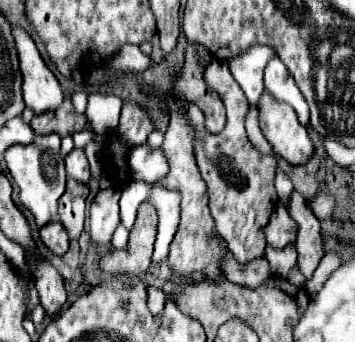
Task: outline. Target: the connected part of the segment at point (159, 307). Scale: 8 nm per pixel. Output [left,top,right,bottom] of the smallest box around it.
[148,287,166,315]

